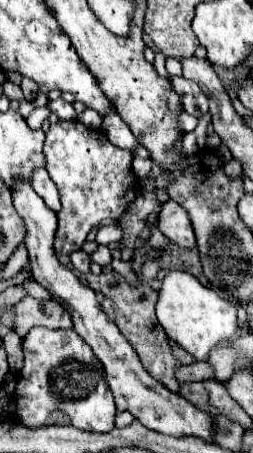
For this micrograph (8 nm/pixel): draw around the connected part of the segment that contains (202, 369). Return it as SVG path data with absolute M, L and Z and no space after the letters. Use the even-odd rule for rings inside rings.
M191 363L185 367L177 369L177 379L181 381L207 381L207 379L215 379L213 367L207 363Z

